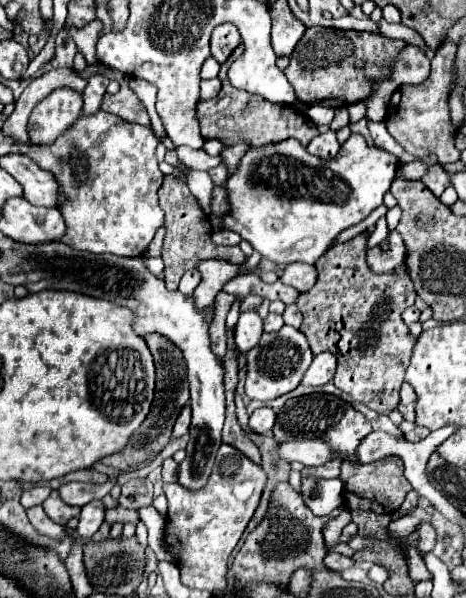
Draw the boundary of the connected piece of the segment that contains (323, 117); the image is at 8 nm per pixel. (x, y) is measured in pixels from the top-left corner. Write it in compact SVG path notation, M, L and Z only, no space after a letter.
M317 103L308 107L306 115L316 126L330 125L335 117L335 108Z

